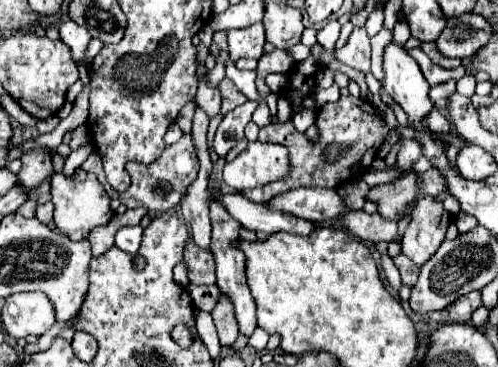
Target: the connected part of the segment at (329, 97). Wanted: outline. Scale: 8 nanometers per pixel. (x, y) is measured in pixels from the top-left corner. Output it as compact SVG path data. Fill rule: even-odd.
M333 84L333 86L327 89L321 89L315 86L311 96L317 100L317 106L323 106L327 102L337 102L339 100L339 88L337 88L337 84Z

